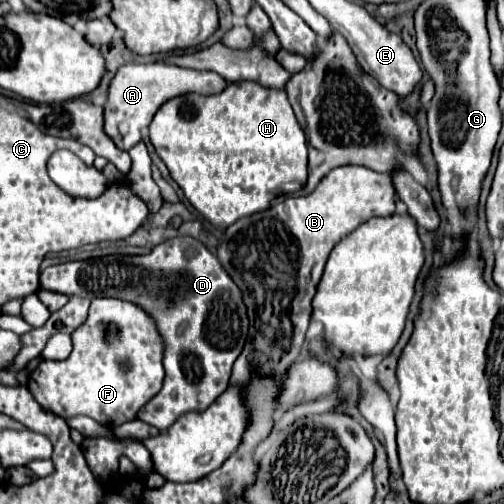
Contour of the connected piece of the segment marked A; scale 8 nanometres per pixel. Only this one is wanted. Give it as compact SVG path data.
M154 62L154 64L128 64L116 72L116 78L108 90L108 102L104 108L106 120L106 134L114 140L114 144L122 150L130 150L136 142L142 140L142 132L152 122L156 110L182 94L198 92L202 96L212 96L222 92L228 82L216 72L198 72L182 66L174 66L168 62Z

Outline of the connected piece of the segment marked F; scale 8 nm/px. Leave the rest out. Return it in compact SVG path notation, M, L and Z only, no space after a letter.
M94 298L84 326L78 326L72 332L72 342L74 350L66 360L42 360L28 380L32 396L40 402L40 406L54 412L56 416L66 420L74 416L90 416L96 420L96 416L100 416L104 420L100 424L120 426L128 420L134 420L138 410L162 388L162 338L156 336L156 326L138 306L118 298Z

